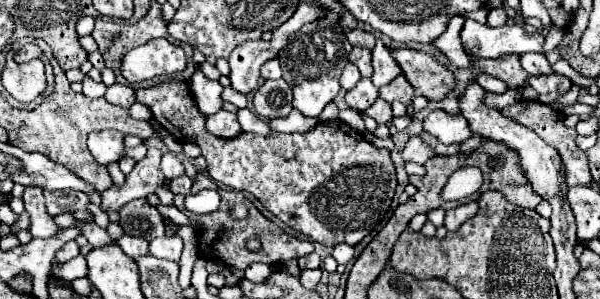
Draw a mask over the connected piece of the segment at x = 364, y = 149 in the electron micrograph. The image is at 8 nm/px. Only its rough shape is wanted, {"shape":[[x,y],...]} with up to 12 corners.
{"shape":[[185,81],[135,89],[221,187],[317,243],[391,207],[387,149],[341,121],[217,137]]}

